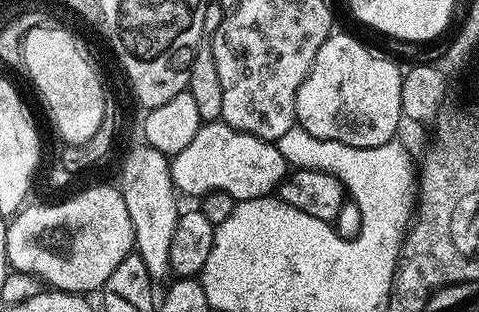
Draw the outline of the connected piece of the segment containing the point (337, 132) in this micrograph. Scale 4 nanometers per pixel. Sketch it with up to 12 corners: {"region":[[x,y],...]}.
{"region":[[331,33],[296,123],[356,147],[398,135],[403,68]]}

